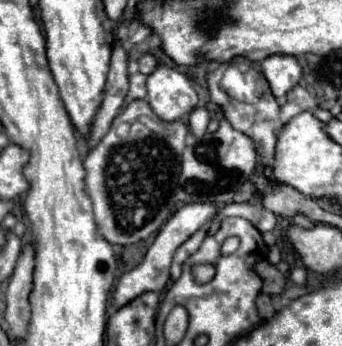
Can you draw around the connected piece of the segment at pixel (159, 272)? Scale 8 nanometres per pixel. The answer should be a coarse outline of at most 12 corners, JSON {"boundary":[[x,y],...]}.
{"boundary":[[194,202],[164,224],[144,262],[120,278],[114,304],[124,306],[170,278],[174,250],[214,214]]}

